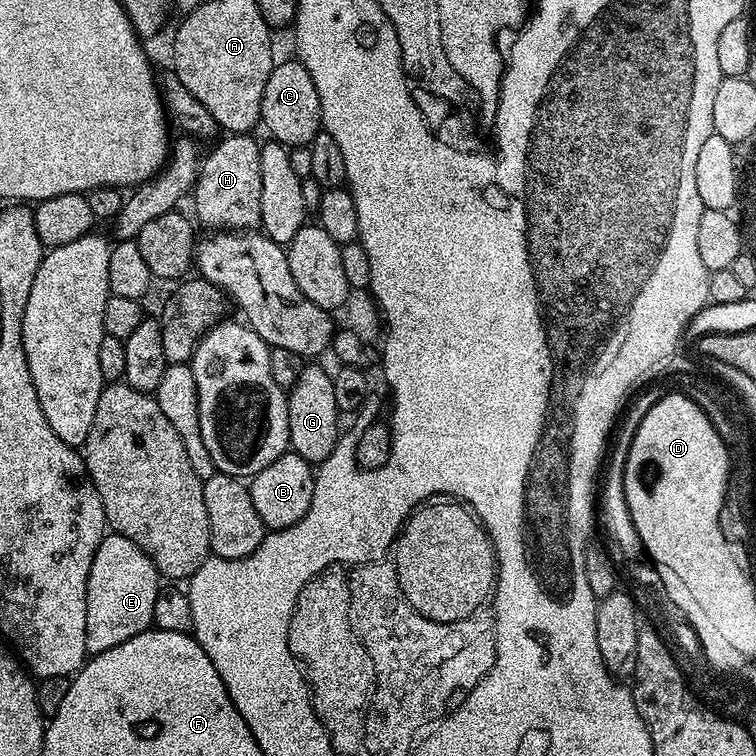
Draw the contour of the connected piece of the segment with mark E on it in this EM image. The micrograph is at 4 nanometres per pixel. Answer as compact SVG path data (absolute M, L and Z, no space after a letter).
M119 534L105 535L94 554L86 590L86 650L88 653L114 650L114 646L122 646L122 642L130 642L130 638L149 631L153 627L154 598L158 598L161 587L162 577L159 570L139 546L130 542L130 538Z

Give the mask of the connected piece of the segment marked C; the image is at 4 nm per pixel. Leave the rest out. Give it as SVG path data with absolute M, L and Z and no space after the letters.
M299 59L284 60L273 67L270 78L266 78L266 90L262 94L262 110L260 118L263 127L268 127L268 132L273 141L277 144L283 144L285 148L303 148L311 145L312 139L316 133L321 131L320 123L320 103L318 102L318 90L314 87L314 78L310 78L310 70L300 63Z

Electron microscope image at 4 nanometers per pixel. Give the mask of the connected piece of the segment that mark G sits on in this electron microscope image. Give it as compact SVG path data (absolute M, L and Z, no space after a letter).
M305 363L302 374L298 374L298 382L287 393L290 422L288 443L291 451L298 453L313 466L320 465L326 458L330 458L332 452L337 451L336 439L340 436L342 420L342 413L336 409L334 402L333 373L316 364L319 363Z

